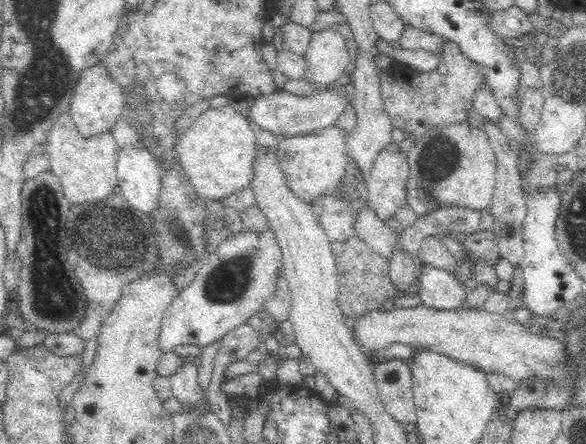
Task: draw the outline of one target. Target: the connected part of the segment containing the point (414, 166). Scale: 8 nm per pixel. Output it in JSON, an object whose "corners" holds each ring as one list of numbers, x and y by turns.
{"corners":[[442,121,440,125,428,125,424,135,408,143,408,163,410,179,408,180,407,206,416,215,422,215,441,204,460,204,470,208,488,209,491,204,492,191,495,187,497,155,491,146,488,134,480,131,468,121]]}

